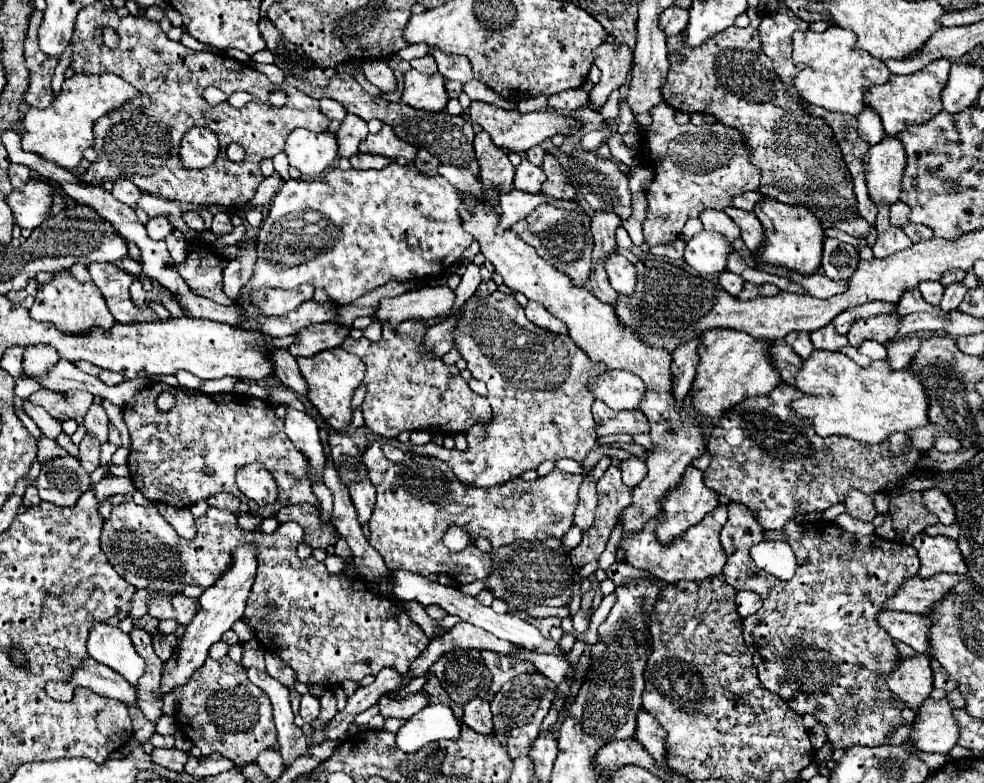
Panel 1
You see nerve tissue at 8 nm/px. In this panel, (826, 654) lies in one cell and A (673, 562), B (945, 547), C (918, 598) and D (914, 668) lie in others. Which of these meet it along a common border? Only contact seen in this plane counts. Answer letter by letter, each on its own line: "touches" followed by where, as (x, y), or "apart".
A: touches (721, 541)
B: touches (917, 556)
C: touches (896, 590)
D: touches (888, 673)

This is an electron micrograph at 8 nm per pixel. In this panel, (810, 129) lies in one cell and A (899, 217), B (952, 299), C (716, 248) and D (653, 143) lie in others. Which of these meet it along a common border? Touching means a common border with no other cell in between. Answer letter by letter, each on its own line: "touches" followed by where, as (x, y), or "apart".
A: apart
B: apart
C: apart
D: touches (745, 150)

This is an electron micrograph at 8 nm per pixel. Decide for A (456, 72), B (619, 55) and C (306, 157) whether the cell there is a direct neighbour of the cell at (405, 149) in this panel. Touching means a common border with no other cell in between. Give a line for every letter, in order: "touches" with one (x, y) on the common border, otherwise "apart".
A: apart
B: apart
C: apart

